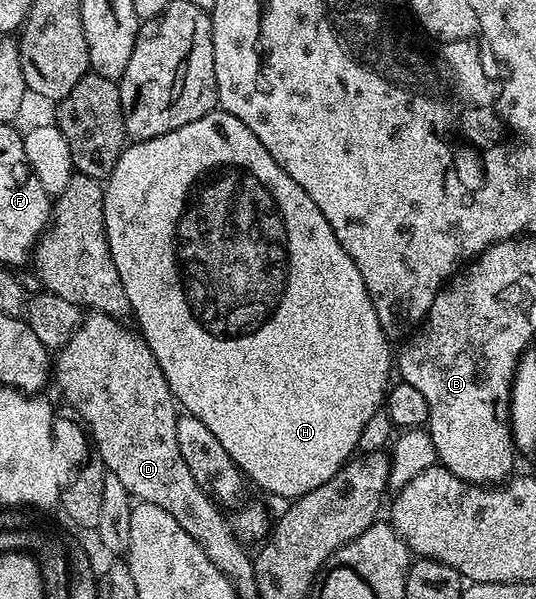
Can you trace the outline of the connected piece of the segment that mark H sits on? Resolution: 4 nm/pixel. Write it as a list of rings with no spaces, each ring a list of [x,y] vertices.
[[[221,108],[208,111],[204,116],[200,116],[200,120],[192,120],[192,124],[184,124],[184,128],[176,128],[176,132],[168,132],[164,136],[156,136],[152,140],[143,142],[131,141],[123,149],[120,160],[116,160],[116,168],[112,168],[110,177],[105,179],[102,195],[104,196],[104,228],[108,236],[108,248],[112,252],[112,260],[116,260],[116,272],[120,272],[120,284],[124,284],[126,301],[133,321],[138,321],[136,326],[140,331],[140,337],[145,340],[150,351],[156,356],[156,360],[168,380],[170,391],[174,393],[175,403],[185,413],[203,421],[205,427],[216,436],[216,439],[220,440],[221,446],[235,461],[245,477],[251,483],[254,481],[266,494],[275,494],[293,500],[312,492],[312,488],[320,488],[320,484],[324,484],[324,480],[332,480],[332,476],[336,476],[336,472],[340,472],[343,464],[355,457],[360,431],[363,430],[364,423],[372,416],[372,412],[383,409],[386,392],[392,382],[392,377],[390,378],[390,370],[392,374],[392,354],[390,358],[392,342],[386,337],[384,328],[380,328],[380,316],[376,316],[376,308],[364,288],[364,276],[360,276],[360,268],[356,268],[352,256],[348,256],[348,252],[344,252],[340,240],[336,240],[336,232],[332,232],[332,224],[328,224],[328,220],[324,220],[324,212],[320,212],[320,208],[316,208],[316,204],[312,204],[312,196],[308,196],[308,192],[304,192],[304,188],[300,188],[300,184],[296,184],[296,180],[292,180],[292,176],[288,176],[288,172],[284,172],[284,168],[280,168],[280,164],[276,164],[276,160],[272,160],[268,148],[264,148],[264,144],[260,144],[260,140],[256,140],[256,136],[244,123],[236,120],[236,116],[232,116],[227,110]]]

